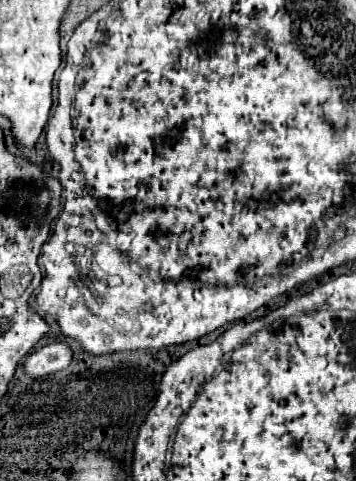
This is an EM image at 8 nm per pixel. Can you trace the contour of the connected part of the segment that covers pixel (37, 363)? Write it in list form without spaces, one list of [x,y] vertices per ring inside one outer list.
[[[50,343],[30,353],[28,359],[22,361],[22,369],[26,377],[36,379],[66,369],[70,365],[70,359],[72,359],[72,351],[66,343]]]

